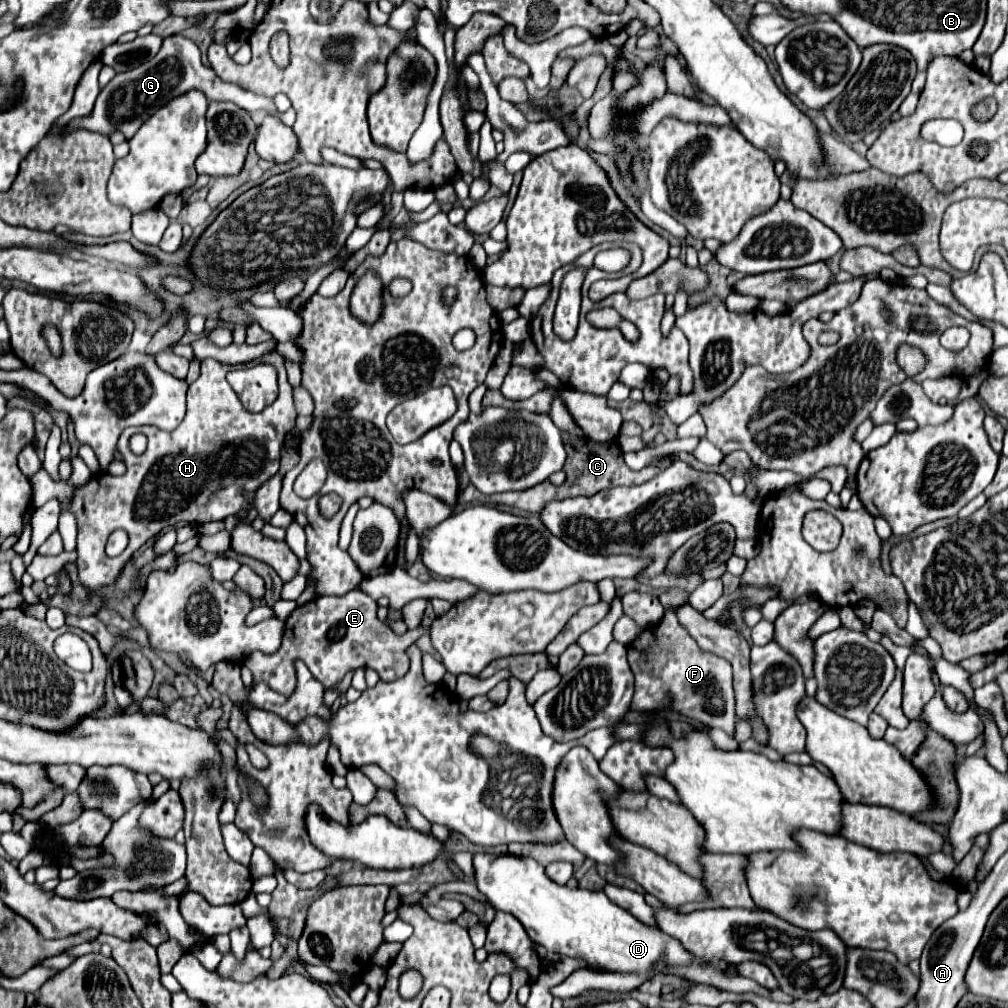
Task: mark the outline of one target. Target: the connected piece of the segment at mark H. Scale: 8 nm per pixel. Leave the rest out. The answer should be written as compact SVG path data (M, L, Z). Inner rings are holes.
M267 354L263 360L269 360L279 376L279 396L263 412L255 414L245 410L227 382L229 370L247 368L255 362L231 366L207 358L201 362L201 376L187 390L187 414L175 430L167 432L157 426L131 426L123 430L117 448L127 466L125 474L113 476L99 472L85 484L73 488L65 508L77 518L79 582L89 592L115 584L133 552L163 528L181 522L199 526L251 510L251 502L245 494L255 492L279 470L279 446L283 446L283 434L295 426L297 416L293 386L287 380L283 358L279 354ZM135 432L143 432L149 440L141 456L131 454L127 448L129 436ZM235 486L245 492L235 492ZM119 528L129 534L129 544L123 554L109 558L105 544L109 534Z

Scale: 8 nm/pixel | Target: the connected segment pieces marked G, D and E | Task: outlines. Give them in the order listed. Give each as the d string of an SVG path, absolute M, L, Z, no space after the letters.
M171 34L171 36L163 38L161 50L153 58L149 58L143 64L139 64L135 70L127 70L127 72L117 74L99 92L91 114L77 116L65 126L51 126L47 136L49 138L57 138L57 136L65 136L65 134L71 134L71 132L83 128L83 130L89 130L89 132L99 132L103 136L111 136L115 130L121 130L125 134L125 138L129 140L149 116L153 116L159 108L163 108L173 98L185 94L185 92L189 92L193 88L201 90L209 100L233 102L233 104L241 106L247 112L263 110L265 114L277 116L287 126L293 126L295 122L295 110L292 107L286 112L279 112L271 98L255 96L249 90L239 88L237 84L221 80L209 66L205 66L201 62L201 50L197 48L197 44L193 40L189 40L189 38L181 36L181 34Z
M475 854L473 866L479 892L485 894L497 910L517 916L529 938L555 954L583 960L587 966L601 972L623 974L649 974L657 962L665 962L667 966L709 964L697 960L677 938L663 934L655 926L643 924L633 914L613 904L603 892L581 888L569 890L567 886L551 882L545 868L533 858Z
M351 590L345 596L319 596L291 612L285 622L283 644L277 652L253 652L245 666L253 672L253 682L265 682L269 688L281 694L291 694L297 686L293 680L295 660L303 660L311 674L329 690L335 688L351 668L367 664L377 670L381 680L401 678L409 670L409 658L405 650L421 636L421 632L405 632L397 636L387 630L377 616L377 602L359 590Z

